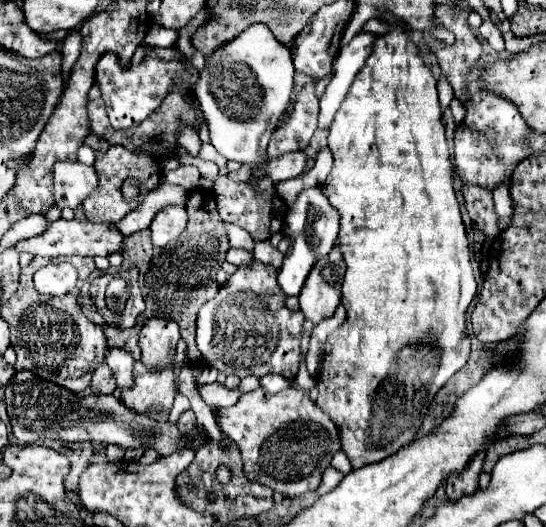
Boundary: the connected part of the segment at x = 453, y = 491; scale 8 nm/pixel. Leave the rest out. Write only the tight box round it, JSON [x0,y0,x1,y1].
[446,452,486,500]

